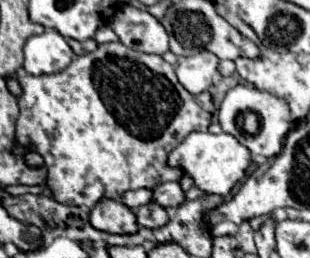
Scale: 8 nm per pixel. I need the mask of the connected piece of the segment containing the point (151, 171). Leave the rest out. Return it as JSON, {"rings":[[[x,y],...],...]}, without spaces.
{"rings":[[[120,42],[100,44],[94,52],[76,56],[70,62],[70,66],[66,70],[58,72],[58,74],[48,74],[48,76],[30,76],[30,74],[26,74],[18,80],[20,80],[24,92],[18,98],[20,116],[16,120],[16,142],[18,142],[18,146],[32,146],[44,158],[44,164],[48,168],[48,188],[52,190],[52,196],[54,196],[56,202],[68,204],[68,206],[94,208],[102,198],[120,200],[120,194],[126,192],[126,190],[138,190],[138,188],[154,190],[156,184],[162,184],[162,182],[180,182],[184,172],[180,172],[180,168],[168,168],[168,164],[166,164],[168,152],[172,152],[172,148],[176,148],[176,144],[180,144],[180,140],[184,140],[184,136],[188,136],[190,132],[194,132],[194,130],[206,132],[208,126],[210,126],[210,118],[214,114],[214,102],[212,102],[210,92],[202,92],[198,96],[186,92],[184,86],[178,82],[178,78],[174,74],[174,68],[170,64],[166,64],[160,56],[136,52],[132,48],[126,48]]]}

